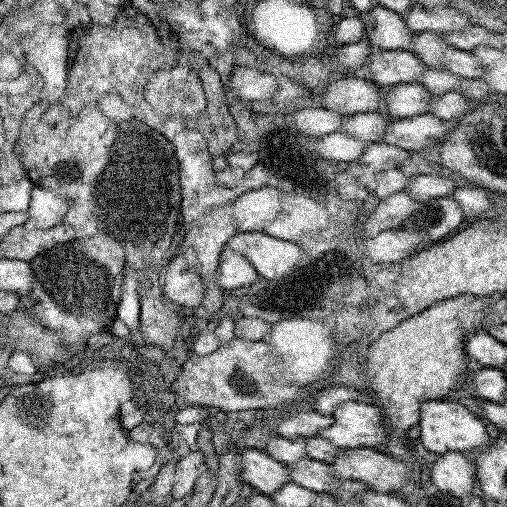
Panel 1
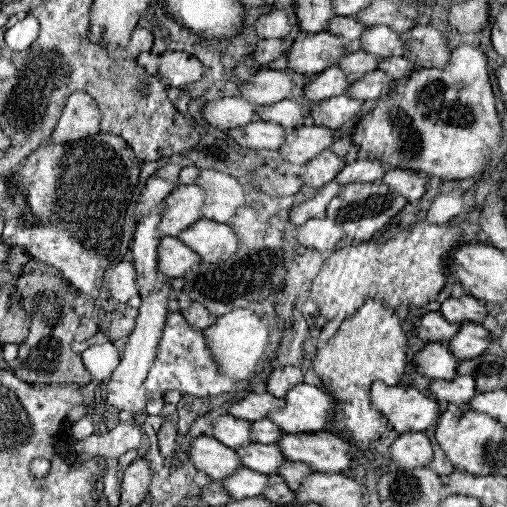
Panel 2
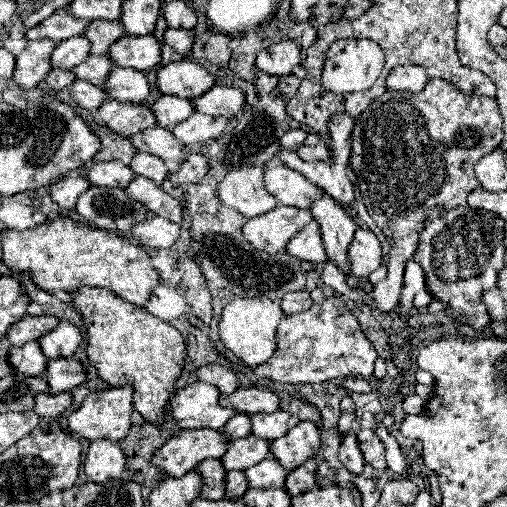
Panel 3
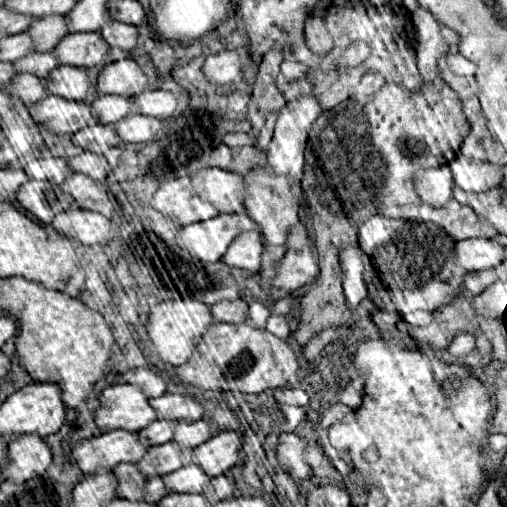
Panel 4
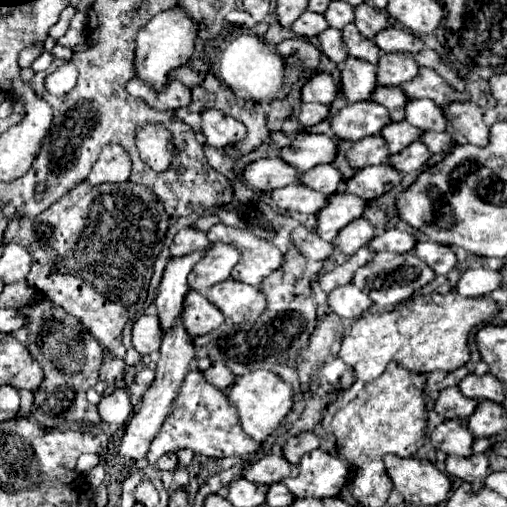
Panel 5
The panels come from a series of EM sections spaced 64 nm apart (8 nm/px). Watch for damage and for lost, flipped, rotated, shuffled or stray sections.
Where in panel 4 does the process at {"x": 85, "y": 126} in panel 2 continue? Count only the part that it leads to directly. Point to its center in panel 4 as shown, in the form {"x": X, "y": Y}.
{"x": 371, "y": 81}

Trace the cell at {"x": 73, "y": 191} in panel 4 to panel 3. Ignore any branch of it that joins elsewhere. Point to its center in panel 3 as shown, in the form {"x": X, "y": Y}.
{"x": 158, "y": 203}

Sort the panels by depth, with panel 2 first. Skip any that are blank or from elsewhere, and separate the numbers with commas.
2, 5, 3, 1, 4

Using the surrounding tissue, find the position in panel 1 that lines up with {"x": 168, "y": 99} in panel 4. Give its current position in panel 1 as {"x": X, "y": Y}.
{"x": 314, "y": 118}

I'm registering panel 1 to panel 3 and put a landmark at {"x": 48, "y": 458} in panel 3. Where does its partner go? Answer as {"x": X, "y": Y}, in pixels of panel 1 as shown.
{"x": 506, "y": 465}

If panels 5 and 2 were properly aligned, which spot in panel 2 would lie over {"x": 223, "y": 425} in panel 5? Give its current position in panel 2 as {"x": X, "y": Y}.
{"x": 208, "y": 366}

